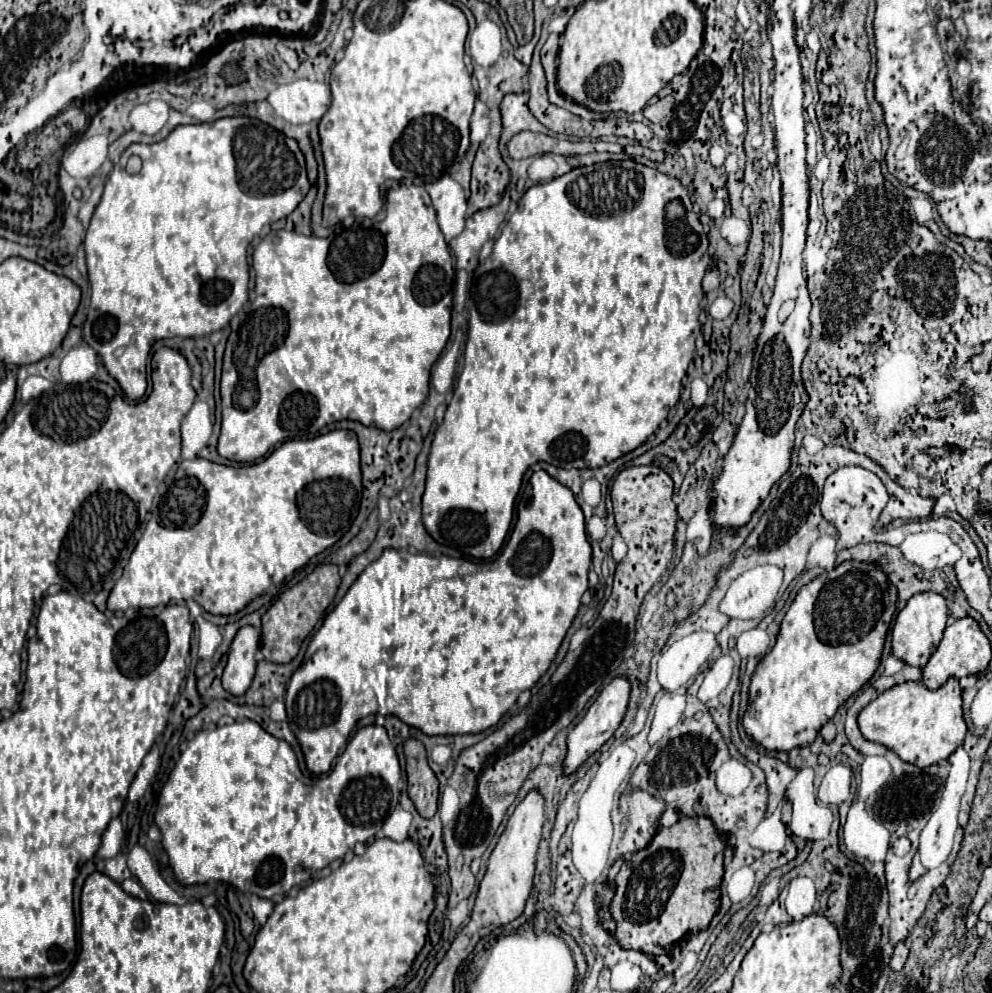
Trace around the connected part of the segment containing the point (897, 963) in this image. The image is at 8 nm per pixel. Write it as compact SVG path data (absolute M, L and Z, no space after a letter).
M897 943L897 945L895 945L895 951L893 951L893 957L891 957L889 967L891 967L893 971L901 971L901 969L903 969L903 965L905 965L905 961L907 961L907 955L909 955L907 945L905 945L905 943Z

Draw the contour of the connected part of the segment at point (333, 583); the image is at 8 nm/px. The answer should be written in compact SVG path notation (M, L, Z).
M325 563L315 567L313 573L309 573L303 581L289 587L285 593L279 595L279 599L267 609L263 615L263 627L261 627L261 651L267 661L271 663L289 663L303 643L303 639L311 633L315 623L321 619L325 609L331 605L337 587L339 587L339 573L337 565Z

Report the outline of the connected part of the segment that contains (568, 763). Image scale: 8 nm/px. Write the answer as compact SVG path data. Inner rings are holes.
M613 677L603 691L599 693L599 697L593 701L593 705L587 709L585 717L575 725L575 729L569 733L567 737L567 757L565 757L565 773L573 773L577 771L579 765L585 763L585 759L595 753L597 749L601 749L601 745L615 733L615 729L619 727L619 723L623 721L625 713L627 713L627 705L629 705L629 693L631 693L631 683L629 677Z

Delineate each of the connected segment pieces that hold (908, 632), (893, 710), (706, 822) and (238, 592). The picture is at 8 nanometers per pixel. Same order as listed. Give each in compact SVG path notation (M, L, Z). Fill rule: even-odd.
M921 593L921 595L913 595L913 599L907 601L907 605L899 611L893 627L895 633L891 629L891 645L893 645L893 655L901 661L905 661L907 665L915 665L915 667L923 667L929 657L933 655L933 651L937 649L937 643L941 641L941 635L945 631L945 621L947 621L949 609L945 603L943 595L937 593Z
M949 679L931 691L921 683L905 681L871 701L857 717L859 729L867 741L893 749L903 761L917 767L929 767L947 759L963 741L967 725L961 709L961 687L957 679Z
M683 817L673 827L659 827L649 845L631 855L615 877L615 895L609 911L617 925L615 939L625 949L635 949L645 955L669 953L685 935L707 929L719 909L719 885L723 879L725 845L709 817Z
M333 429L325 435L313 437L313 439L293 439L285 441L281 447L277 447L269 457L263 461L257 461L247 467L229 467L229 465L219 465L207 459L191 459L191 461L181 461L177 469L177 477L173 483L167 487L167 493L161 497L163 505L157 505L151 509L151 519L145 525L143 537L139 539L121 579L117 579L109 599L107 599L107 609L111 611L125 611L129 607L157 607L157 605L167 605L169 601L186 601L194 599L207 611L213 615L233 615L241 611L249 601L253 601L257 595L261 595L265 589L269 589L271 583L281 584L291 573L301 569L313 555L325 551L331 547L335 541L343 537L343 533L351 527L353 519L357 517L359 511L359 501L361 501L361 469L359 469L359 443L357 435L347 429Z

